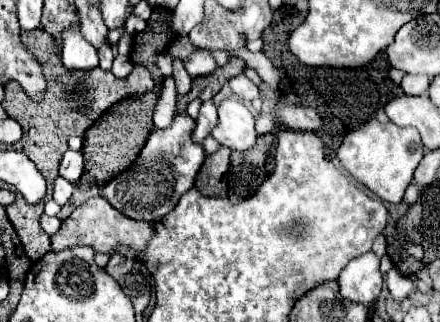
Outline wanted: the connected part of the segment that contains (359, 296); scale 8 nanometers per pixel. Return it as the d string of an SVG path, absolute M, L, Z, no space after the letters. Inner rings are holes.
M366 252L352 258L338 276L340 294L358 304L374 304L382 290L380 258L374 252Z

